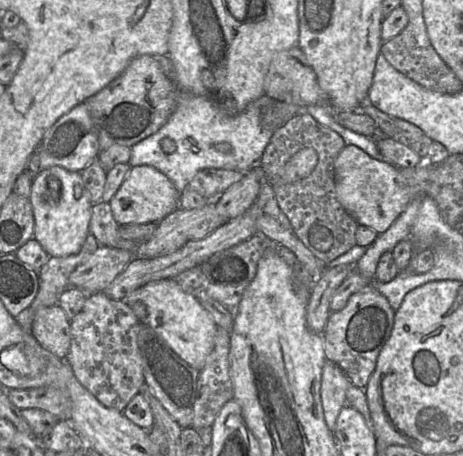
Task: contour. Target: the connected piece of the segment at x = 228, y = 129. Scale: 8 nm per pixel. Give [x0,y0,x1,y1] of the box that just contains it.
[128,91,307,194]

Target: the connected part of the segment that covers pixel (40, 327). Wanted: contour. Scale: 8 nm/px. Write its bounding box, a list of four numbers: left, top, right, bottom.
[31,304,71,358]

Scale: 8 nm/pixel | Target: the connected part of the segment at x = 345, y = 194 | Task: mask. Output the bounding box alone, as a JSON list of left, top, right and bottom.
[334,145,436,235]

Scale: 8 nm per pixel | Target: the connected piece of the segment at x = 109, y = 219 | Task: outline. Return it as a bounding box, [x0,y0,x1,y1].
[90,201,142,252]

